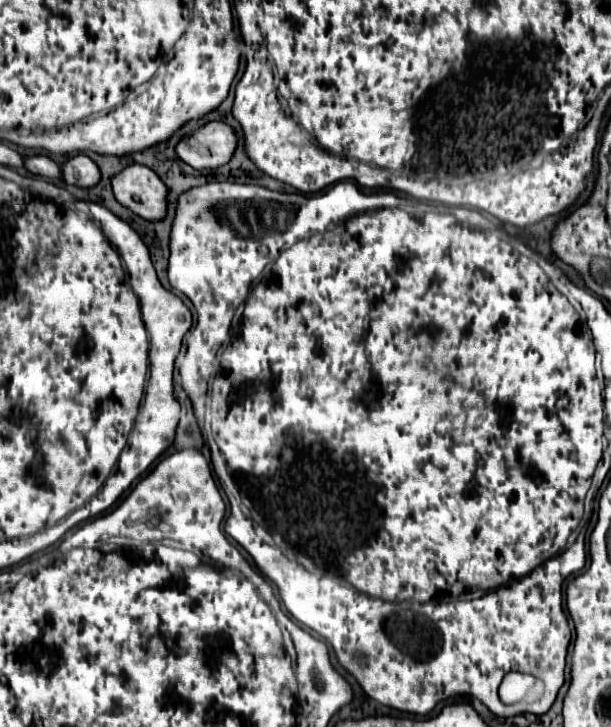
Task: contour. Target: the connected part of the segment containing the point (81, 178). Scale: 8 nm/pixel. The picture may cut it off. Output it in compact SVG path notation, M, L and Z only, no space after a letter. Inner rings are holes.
M75 154L75 156L69 156L65 162L59 164L61 166L61 174L63 174L63 180L67 184L75 184L79 188L91 188L99 182L99 170L97 170L97 164L91 162L89 156L85 154Z

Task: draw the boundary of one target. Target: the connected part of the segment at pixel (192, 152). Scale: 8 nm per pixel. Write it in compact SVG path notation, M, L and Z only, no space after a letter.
M209 122L209 124L201 126L201 128L185 134L181 138L181 142L175 146L175 152L191 168L203 170L203 168L217 168L217 166L227 164L231 160L233 152L235 152L235 146L237 146L235 132L227 124L223 124L223 122Z

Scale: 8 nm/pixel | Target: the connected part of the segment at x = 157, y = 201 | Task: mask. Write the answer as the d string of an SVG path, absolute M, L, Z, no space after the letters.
M141 164L125 166L111 178L117 202L145 220L161 220L167 210L167 188L159 176Z

